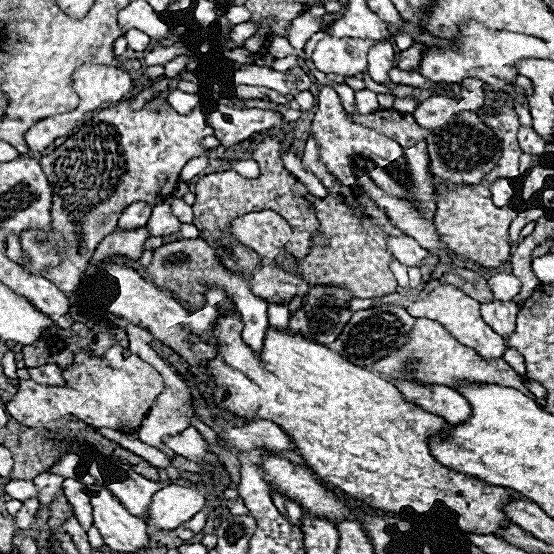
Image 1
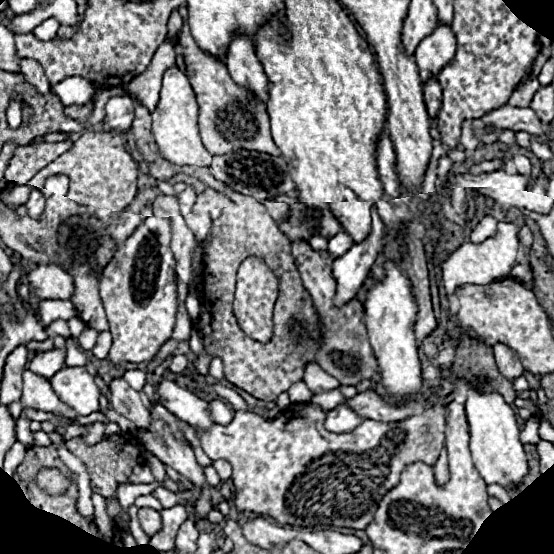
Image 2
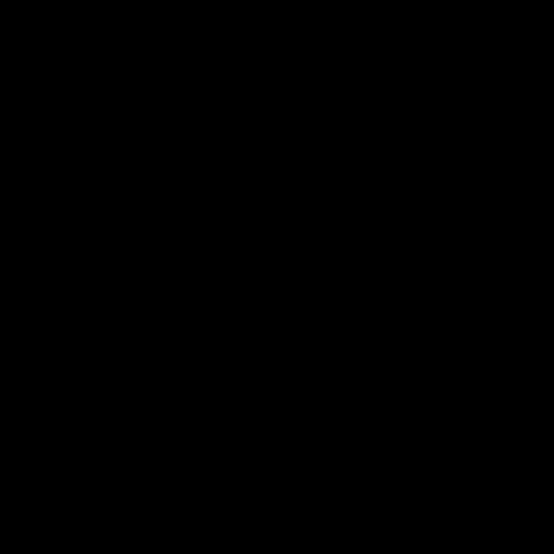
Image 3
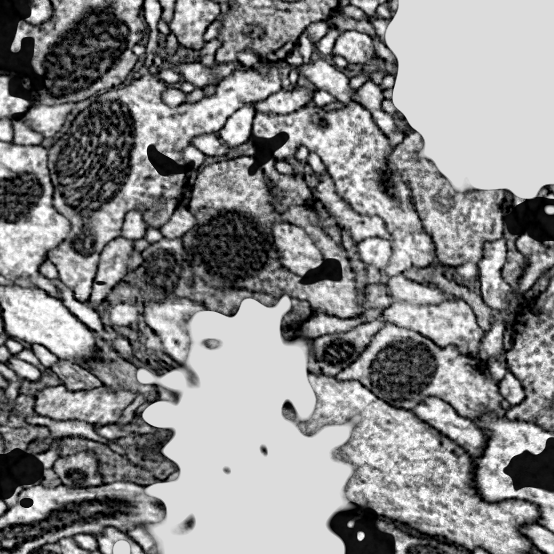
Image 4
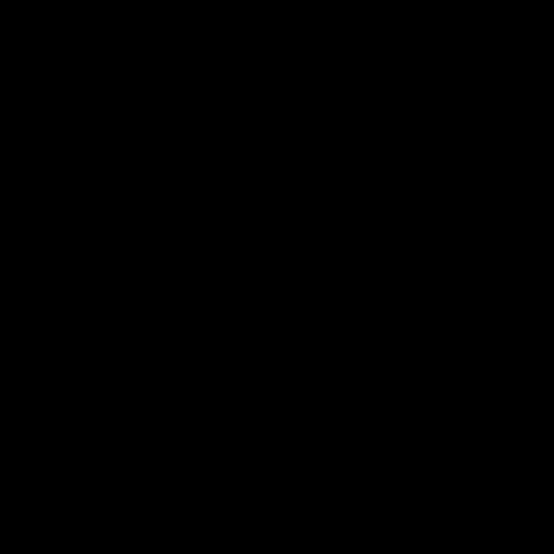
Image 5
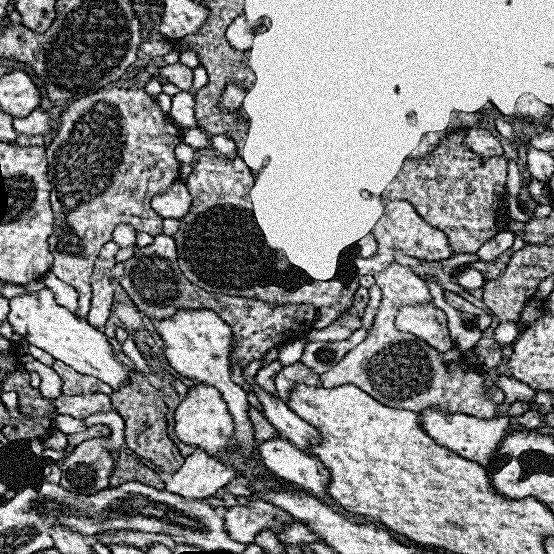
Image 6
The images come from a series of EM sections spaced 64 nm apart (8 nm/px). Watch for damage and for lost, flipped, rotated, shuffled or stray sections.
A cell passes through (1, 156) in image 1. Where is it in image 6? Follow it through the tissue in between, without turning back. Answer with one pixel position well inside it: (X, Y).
(1, 128)

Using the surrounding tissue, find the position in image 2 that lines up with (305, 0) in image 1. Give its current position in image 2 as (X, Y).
(63, 452)

